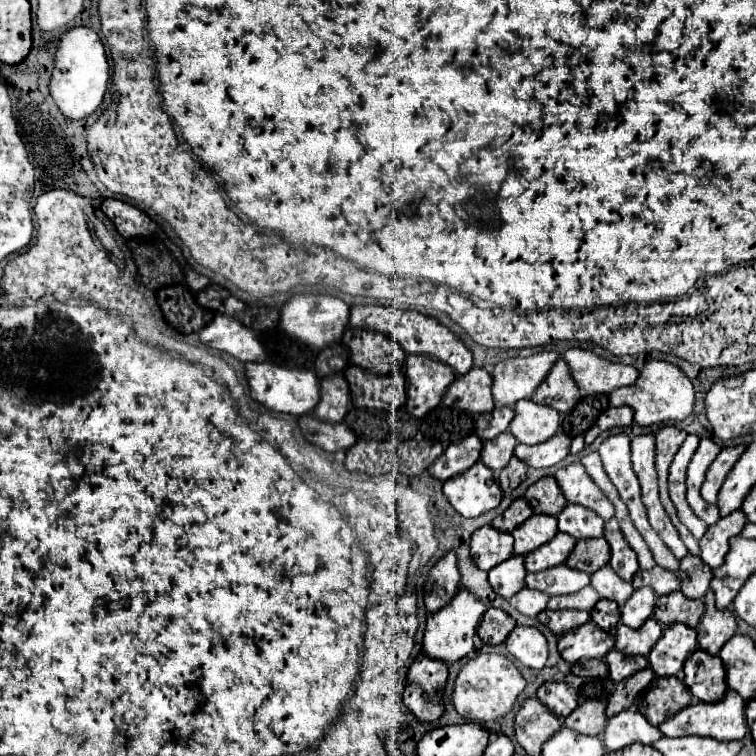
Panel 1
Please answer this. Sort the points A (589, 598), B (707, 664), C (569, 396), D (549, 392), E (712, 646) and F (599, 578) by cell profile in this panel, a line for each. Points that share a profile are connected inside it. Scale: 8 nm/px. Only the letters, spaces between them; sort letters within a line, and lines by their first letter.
A
B
C D
E
F

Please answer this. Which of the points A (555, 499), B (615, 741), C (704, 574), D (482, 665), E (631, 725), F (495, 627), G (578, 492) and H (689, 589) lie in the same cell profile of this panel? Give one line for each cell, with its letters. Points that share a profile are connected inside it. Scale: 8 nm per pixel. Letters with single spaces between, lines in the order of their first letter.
A
B E
C H
D
F
G

